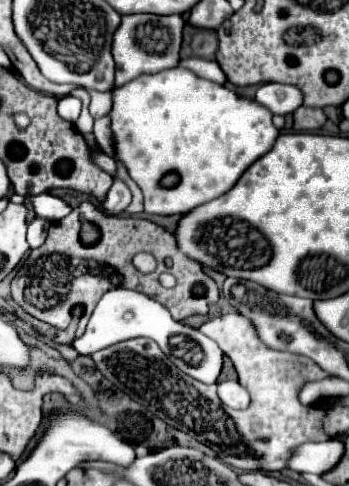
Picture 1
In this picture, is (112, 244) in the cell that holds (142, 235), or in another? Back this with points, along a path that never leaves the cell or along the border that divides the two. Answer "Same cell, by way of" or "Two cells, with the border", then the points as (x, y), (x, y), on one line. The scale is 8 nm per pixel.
Same cell, by way of (125, 231)

